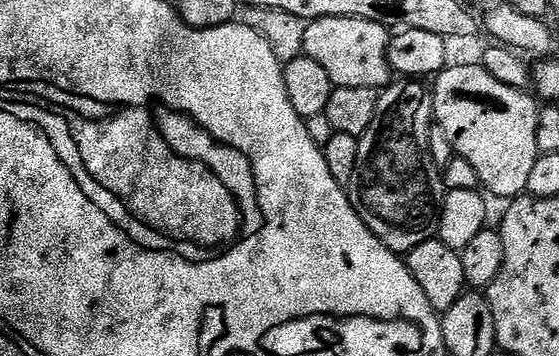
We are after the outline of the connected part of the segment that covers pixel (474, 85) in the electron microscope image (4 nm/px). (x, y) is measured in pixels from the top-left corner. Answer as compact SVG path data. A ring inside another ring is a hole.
M480 64L447 65L433 82L435 123L444 130L453 153L476 168L481 189L505 200L525 195L528 175L539 155L536 144L539 103L533 97L530 99L527 91L500 84Z

